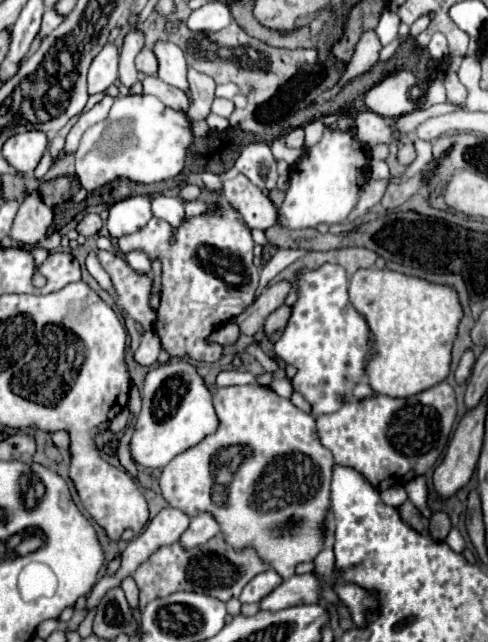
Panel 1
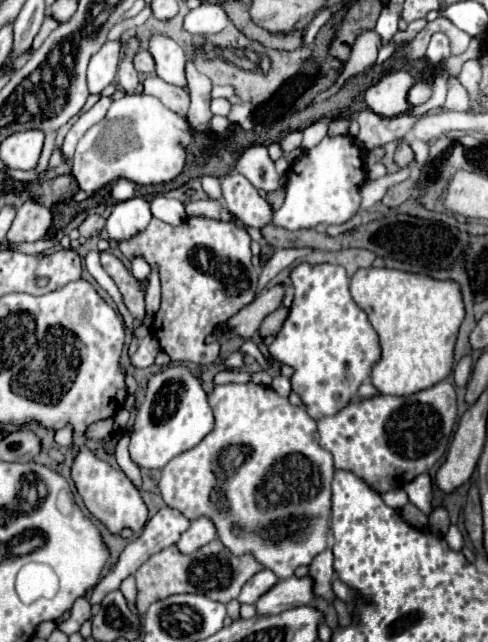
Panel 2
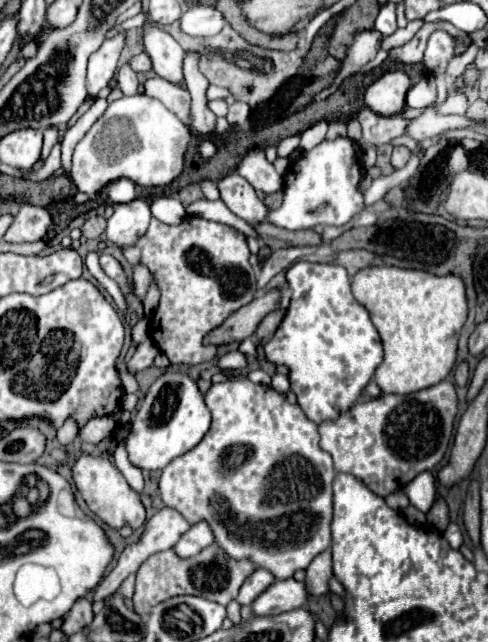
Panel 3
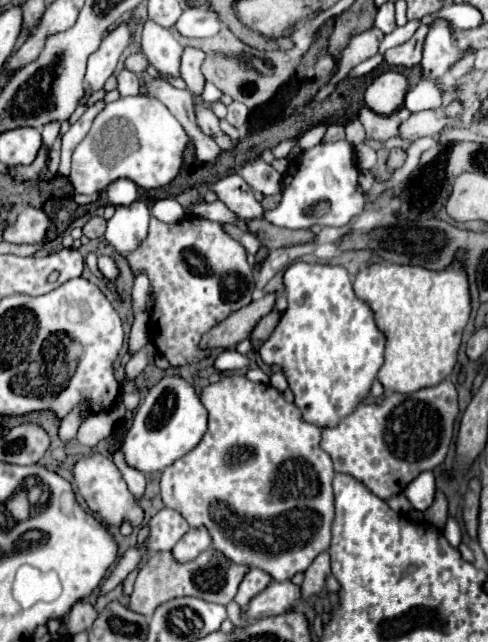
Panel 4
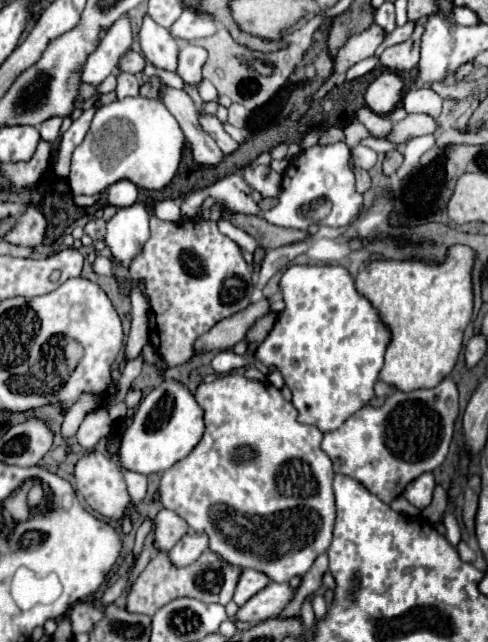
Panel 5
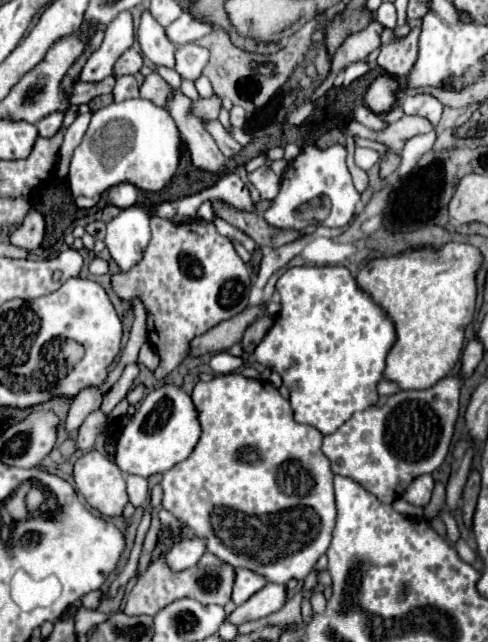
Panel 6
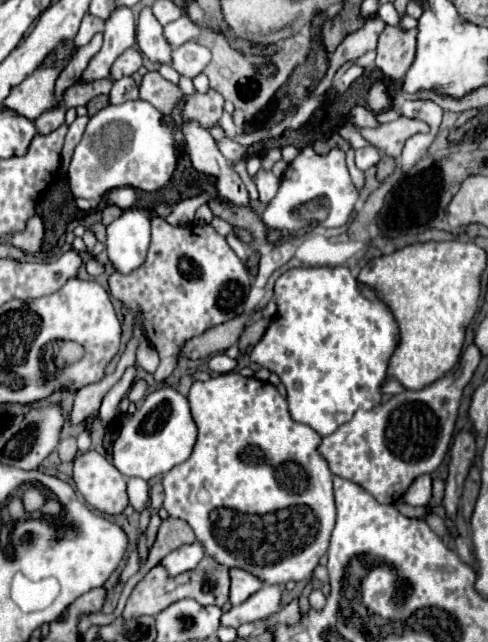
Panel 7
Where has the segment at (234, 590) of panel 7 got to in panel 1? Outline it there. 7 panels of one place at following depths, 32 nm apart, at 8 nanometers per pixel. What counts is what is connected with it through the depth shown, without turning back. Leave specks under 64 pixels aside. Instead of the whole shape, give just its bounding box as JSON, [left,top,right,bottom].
[240,570,282,602]

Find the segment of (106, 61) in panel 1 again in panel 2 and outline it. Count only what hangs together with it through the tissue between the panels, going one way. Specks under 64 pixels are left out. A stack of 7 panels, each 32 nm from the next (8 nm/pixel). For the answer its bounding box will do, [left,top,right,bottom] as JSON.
[88,38,120,94]

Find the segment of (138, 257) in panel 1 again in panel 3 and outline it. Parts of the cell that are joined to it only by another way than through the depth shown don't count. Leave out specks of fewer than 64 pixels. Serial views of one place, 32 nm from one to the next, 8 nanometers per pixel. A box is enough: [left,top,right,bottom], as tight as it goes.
[134,266,150,302]

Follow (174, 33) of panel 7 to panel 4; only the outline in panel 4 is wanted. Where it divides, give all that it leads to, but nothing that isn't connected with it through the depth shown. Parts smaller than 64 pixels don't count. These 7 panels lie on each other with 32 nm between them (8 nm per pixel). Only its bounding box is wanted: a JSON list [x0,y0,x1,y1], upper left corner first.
[174,8,222,38]

